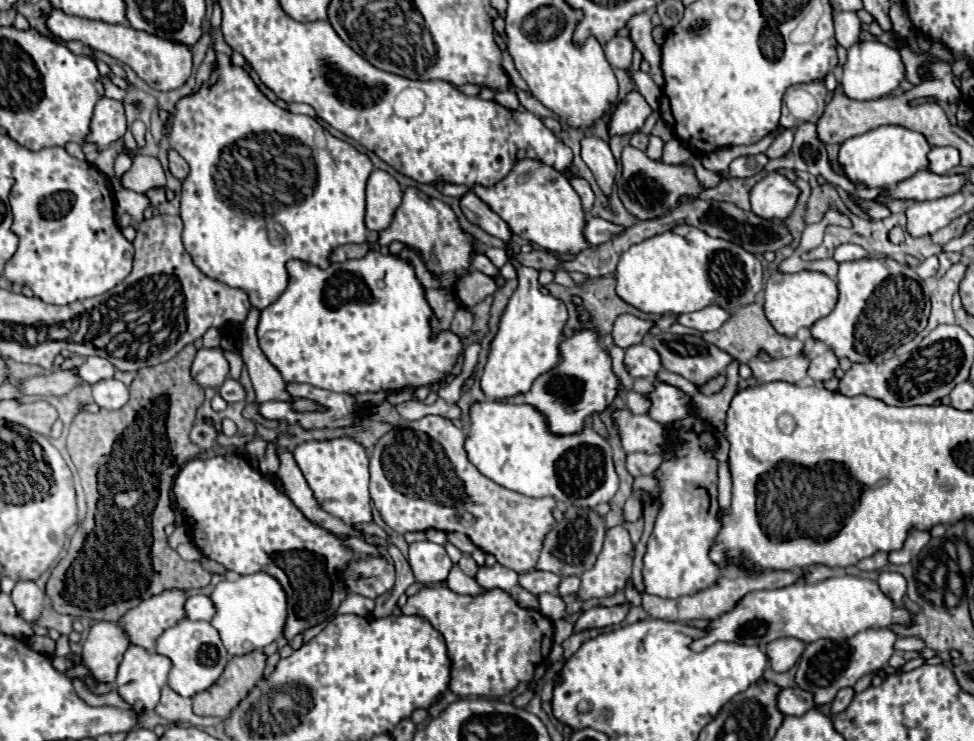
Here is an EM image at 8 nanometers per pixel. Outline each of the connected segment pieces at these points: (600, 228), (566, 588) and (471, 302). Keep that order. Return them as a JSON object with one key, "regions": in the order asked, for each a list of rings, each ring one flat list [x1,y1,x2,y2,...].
{"regions":[[[589,216,587,218,587,226,585,226,585,238,591,246,597,246,597,244,603,244,607,240,611,240,613,236,621,236,621,232,625,232,623,226,619,224,613,224,613,222,607,222,599,216]],[[567,576,567,578,561,580,561,584,557,588,557,594,567,596,567,594,573,594,577,588,579,588,579,578,577,576]],[[471,270,463,280,459,280,457,296,465,306,475,306,481,300,485,300,487,296,495,294,499,288,501,286,493,278,485,276,479,270]]]}

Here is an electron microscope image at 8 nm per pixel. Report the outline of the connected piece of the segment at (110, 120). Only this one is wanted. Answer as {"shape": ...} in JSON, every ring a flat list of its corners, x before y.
{"shape":[[103,96,95,104,93,120,89,126,89,136,85,138,85,142,95,144,97,150,101,152,109,148,113,142,121,140,125,132,127,132,127,120,125,120,123,102]]}

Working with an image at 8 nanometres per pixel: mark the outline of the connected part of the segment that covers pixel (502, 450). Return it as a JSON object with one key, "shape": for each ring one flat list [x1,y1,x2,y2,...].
{"shape":[[491,400,471,404,469,418,471,426,465,436,467,458,499,486,535,498,551,496,577,508,595,508,601,502,613,500,619,486,611,460,613,450,593,428,573,436,553,436,535,408]]}

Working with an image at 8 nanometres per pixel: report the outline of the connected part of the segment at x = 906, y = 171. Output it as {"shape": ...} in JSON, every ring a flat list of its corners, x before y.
{"shape":[[879,126,871,132,845,140,841,144,837,160,843,166,849,180,863,182,871,188,887,188,923,170,927,166,929,150,931,146,927,144,925,136,919,132,907,130,903,126]]}

